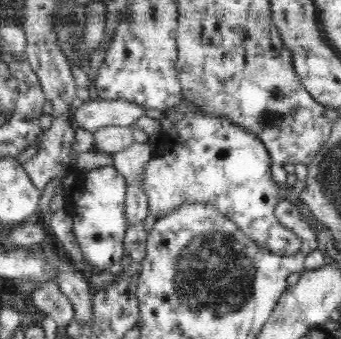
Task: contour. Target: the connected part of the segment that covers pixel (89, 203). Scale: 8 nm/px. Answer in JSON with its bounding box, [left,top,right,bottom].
[68,166,128,272]

